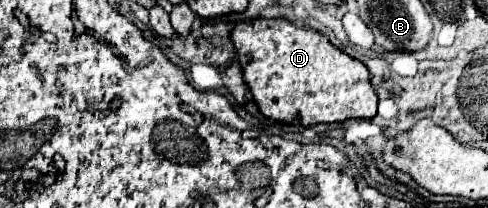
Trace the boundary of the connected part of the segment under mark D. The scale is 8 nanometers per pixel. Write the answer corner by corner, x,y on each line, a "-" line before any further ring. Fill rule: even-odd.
254,19
238,23
232,29
232,41
242,65
244,79
254,95
254,101
262,115
276,119
280,123
292,123
292,125
318,125
318,123
336,123
346,119
372,119
376,115
378,95
370,83
370,73
364,63
358,59
348,57
344,51
330,45
330,41
314,31
314,29
302,29
294,23
288,23
284,19

